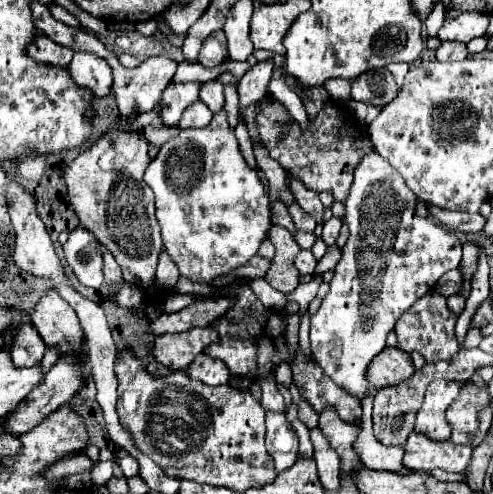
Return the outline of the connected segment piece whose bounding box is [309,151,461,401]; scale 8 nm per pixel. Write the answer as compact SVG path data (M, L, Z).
M369 153L363 157L355 169L355 181L351 185L349 197L345 201L345 223L349 225L349 239L343 247L343 257L335 267L335 277L331 281L331 291L323 299L317 315L311 317L311 355L313 361L323 369L337 387L355 395L359 401L367 395L367 365L385 347L389 331L395 327L401 313L407 311L425 291L431 291L439 277L449 269L457 269L461 263L461 241L455 233L447 231L433 219L415 215L417 197L401 175L379 155Z

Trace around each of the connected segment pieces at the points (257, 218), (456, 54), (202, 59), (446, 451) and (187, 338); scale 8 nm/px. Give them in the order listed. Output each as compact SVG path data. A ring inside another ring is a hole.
M225 109L213 113L207 127L181 129L171 137L149 163L143 179L155 193L157 221L161 225L165 251L177 265L179 275L191 281L211 283L213 279L229 275L233 269L245 265L253 255L257 255L261 241L271 229L271 205L267 193L257 171L243 159L235 139L235 129L227 123Z
M443 41L437 49L437 61L461 61L467 55L467 45L459 41Z
M215 31L213 35L209 35L209 39L205 39L201 53L199 53L199 63L205 67L215 67L219 65L225 57L227 57L227 41L225 41L225 33L223 31Z
M411 433L405 443L403 465L415 471L431 471L439 467L453 473L465 473L471 463L473 449L475 447L471 445L453 445L449 441L433 443L431 439L425 439L425 435Z
M193 327L181 333L163 333L155 339L155 357L171 369L187 369L189 363L209 345L219 343L217 329Z

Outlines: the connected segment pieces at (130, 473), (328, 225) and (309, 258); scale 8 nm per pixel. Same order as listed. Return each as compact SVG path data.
M131 455L119 459L119 467L121 467L121 471L123 471L125 477L135 477L135 475L139 475L139 463L137 463L137 459L133 459Z
M331 217L329 221L325 221L325 225L323 225L323 235L321 235L321 239L331 247L331 245L335 245L335 241L337 241L337 237L339 237L339 229L341 229L341 219L337 219L337 217Z
M299 251L299 255L297 255L295 261L293 261L293 265L295 265L295 269L297 269L299 273L309 273L309 275L313 275L315 263L317 263L317 259L313 257L311 251Z

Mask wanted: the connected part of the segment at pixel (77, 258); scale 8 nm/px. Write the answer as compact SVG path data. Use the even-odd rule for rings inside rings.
M75 227L63 245L65 259L73 267L77 279L93 289L103 285L103 253L97 239L85 227Z

